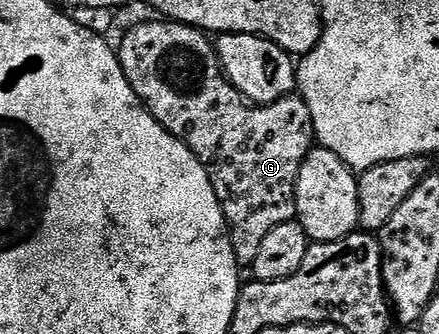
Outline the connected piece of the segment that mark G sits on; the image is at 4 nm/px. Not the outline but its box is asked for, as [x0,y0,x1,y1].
[116,17,315,268]

